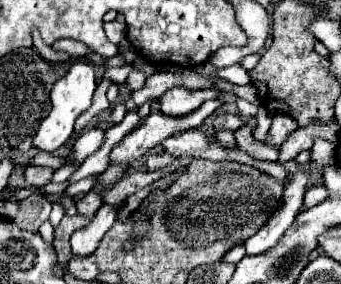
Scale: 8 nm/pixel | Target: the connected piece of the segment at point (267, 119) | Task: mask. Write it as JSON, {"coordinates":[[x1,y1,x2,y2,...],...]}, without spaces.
{"coordinates":[[260,108,258,110,258,140,266,140,268,138,268,130,270,130,270,122,272,122,272,116,270,112,266,112,266,108]]}

